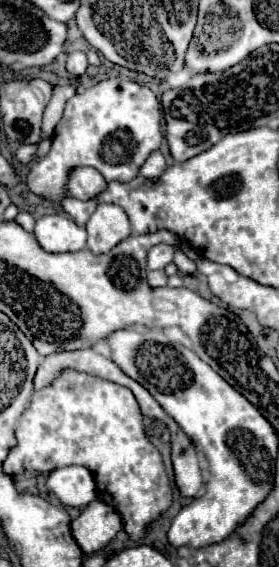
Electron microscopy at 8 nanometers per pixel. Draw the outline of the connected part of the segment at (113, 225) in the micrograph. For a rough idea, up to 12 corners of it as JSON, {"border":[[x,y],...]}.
{"border":[[99,204],[87,222],[87,246],[109,252],[129,234],[117,204]]}

